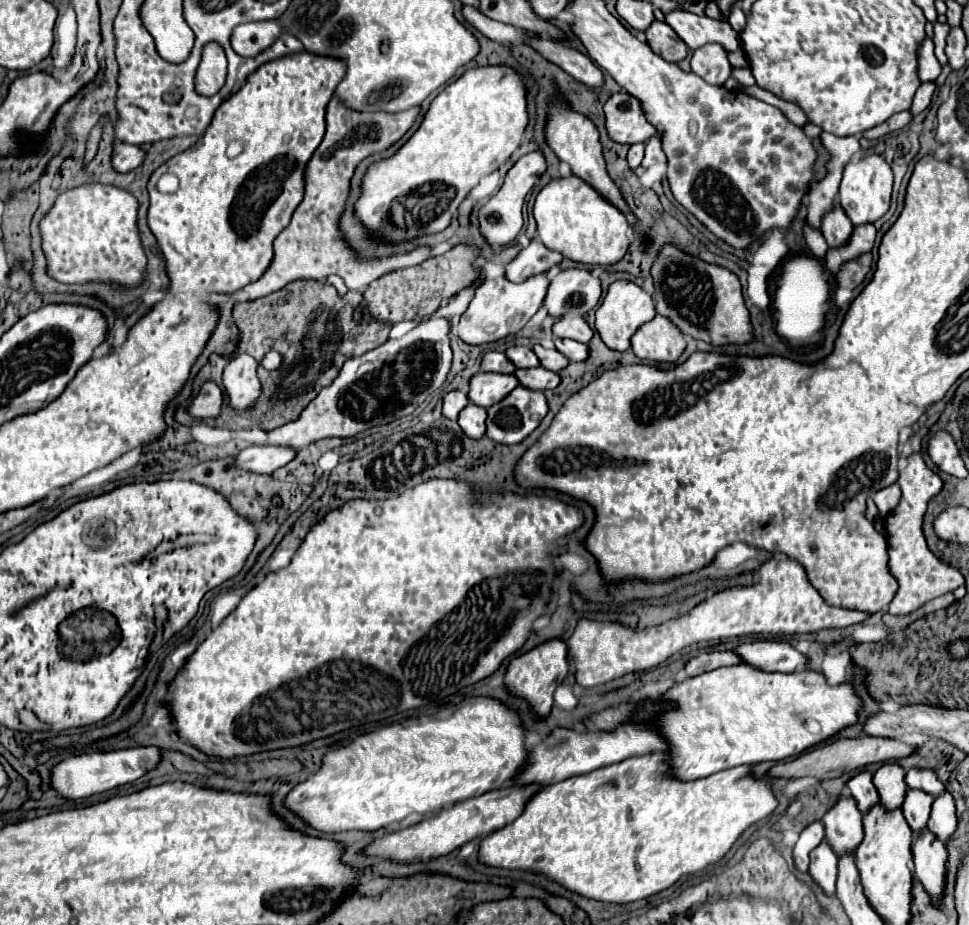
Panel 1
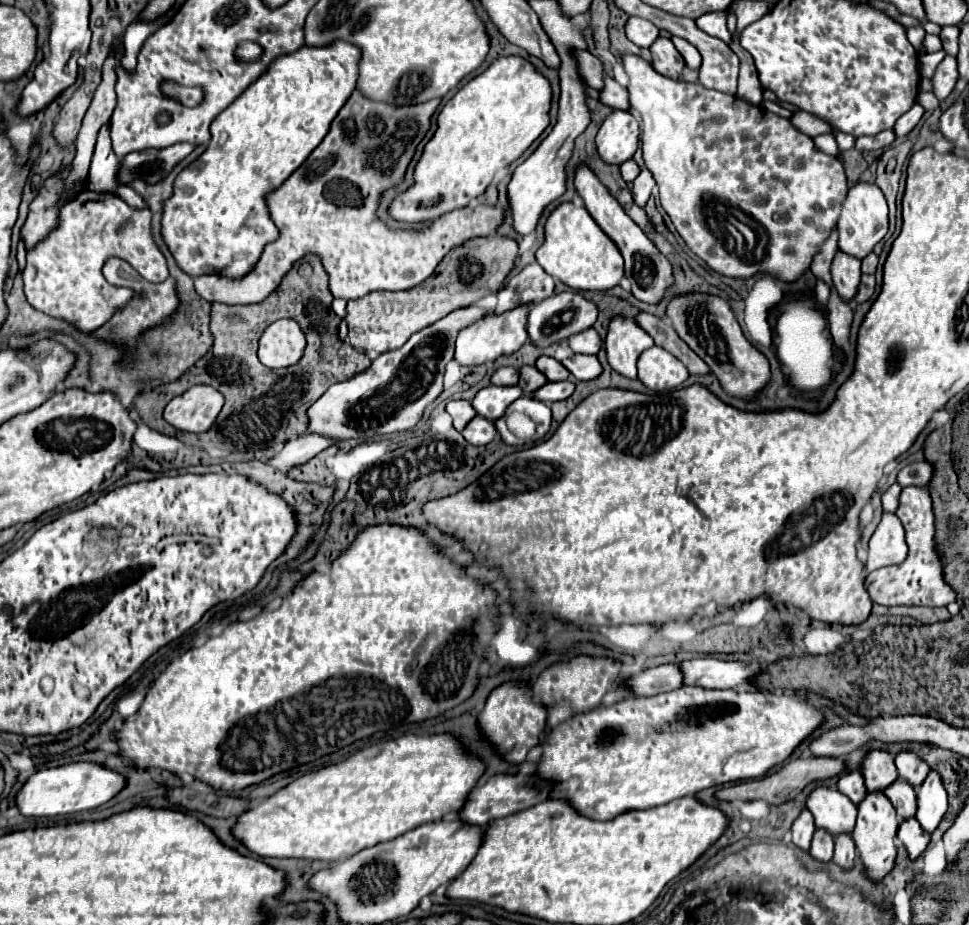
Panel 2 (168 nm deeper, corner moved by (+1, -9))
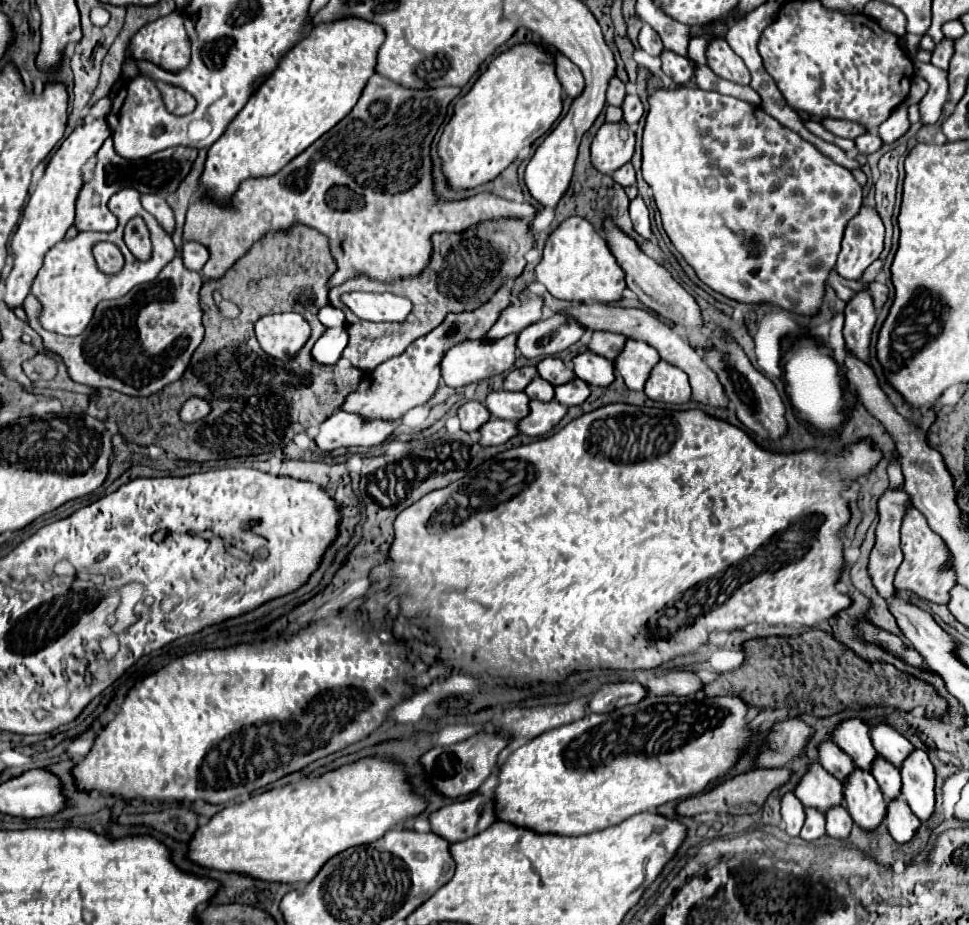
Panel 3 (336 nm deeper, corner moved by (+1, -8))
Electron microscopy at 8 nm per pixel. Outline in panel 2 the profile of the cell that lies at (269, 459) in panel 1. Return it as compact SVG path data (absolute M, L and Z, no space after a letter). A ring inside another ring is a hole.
M305 432L303 436L291 440L291 444L285 446L279 456L269 460L269 464L277 470L289 472L293 466L299 466L299 464L311 460L313 456L317 456L319 452L323 452L325 448L329 448L333 444L335 444L335 440L331 440L331 438L319 436L315 432Z

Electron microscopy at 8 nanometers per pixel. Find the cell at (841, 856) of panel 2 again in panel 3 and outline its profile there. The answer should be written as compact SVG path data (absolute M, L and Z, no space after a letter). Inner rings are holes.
M835 807L833 811L827 811L825 819L827 819L827 835L829 837L839 839L839 841L845 841L849 837L853 819L845 807Z

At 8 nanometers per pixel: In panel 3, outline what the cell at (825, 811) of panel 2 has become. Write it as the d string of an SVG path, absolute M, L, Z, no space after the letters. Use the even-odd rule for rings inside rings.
M815 763L797 785L795 797L799 797L803 807L813 807L825 813L843 803L843 783L839 783L831 773Z

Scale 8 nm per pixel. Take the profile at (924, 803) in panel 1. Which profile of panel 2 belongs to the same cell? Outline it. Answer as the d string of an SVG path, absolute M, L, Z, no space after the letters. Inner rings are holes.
M895 780L895 784L891 784L891 788L883 790L883 794L891 800L891 804L897 810L897 816L901 820L907 820L911 816L915 816L915 788L911 784L907 784L905 780Z

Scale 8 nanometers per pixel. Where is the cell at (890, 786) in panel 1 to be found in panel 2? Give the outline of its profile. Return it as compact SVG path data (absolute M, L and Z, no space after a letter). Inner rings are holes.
M869 750L863 756L861 772L865 778L867 790L885 790L889 784L897 780L893 756L885 750Z

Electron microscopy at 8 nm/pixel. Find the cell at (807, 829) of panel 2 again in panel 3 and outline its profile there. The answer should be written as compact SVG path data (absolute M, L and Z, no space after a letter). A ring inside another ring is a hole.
M787 793L781 799L781 815L783 815L783 821L785 821L785 831L791 837L799 837L803 823L805 823L805 809L793 793Z

